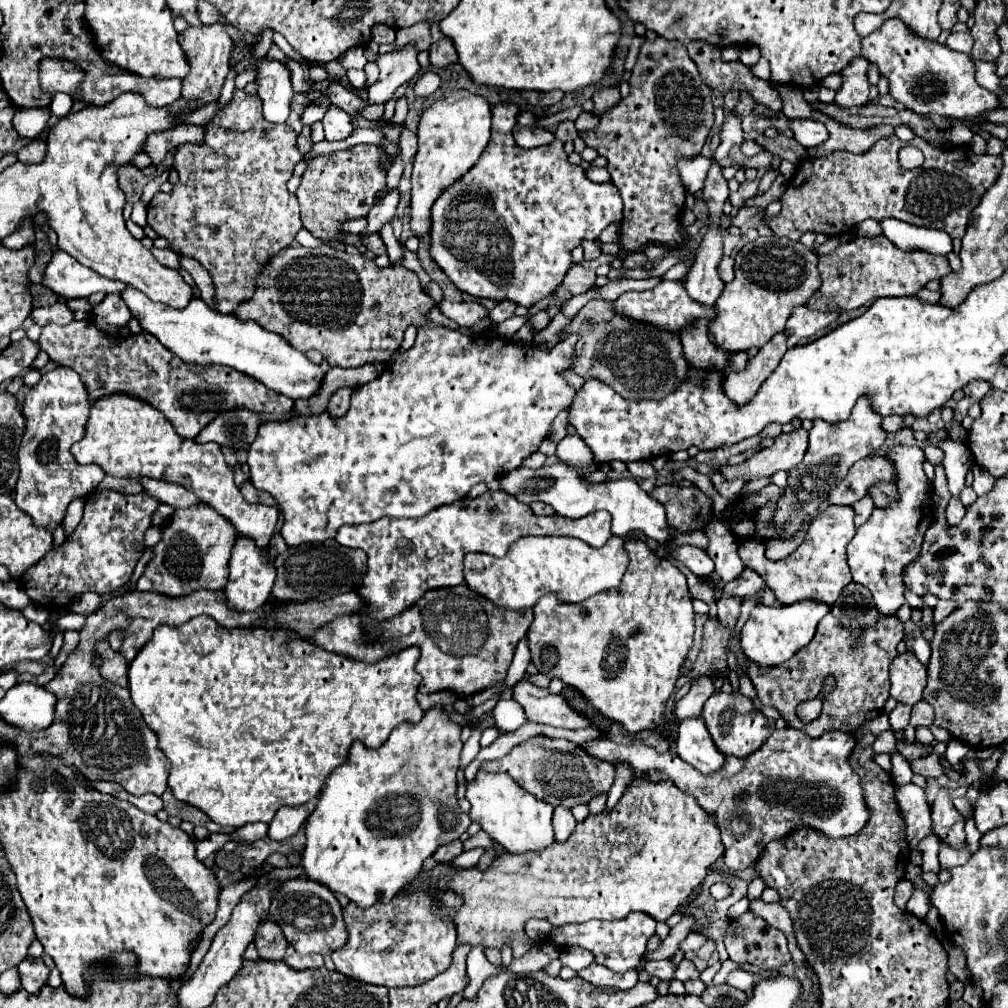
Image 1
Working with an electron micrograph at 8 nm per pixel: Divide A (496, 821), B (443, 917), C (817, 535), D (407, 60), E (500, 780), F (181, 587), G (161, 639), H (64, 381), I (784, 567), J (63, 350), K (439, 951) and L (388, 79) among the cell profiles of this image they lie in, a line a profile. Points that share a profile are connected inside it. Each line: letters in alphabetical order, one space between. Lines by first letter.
A E
B K
C I
D L
F
G
H
J

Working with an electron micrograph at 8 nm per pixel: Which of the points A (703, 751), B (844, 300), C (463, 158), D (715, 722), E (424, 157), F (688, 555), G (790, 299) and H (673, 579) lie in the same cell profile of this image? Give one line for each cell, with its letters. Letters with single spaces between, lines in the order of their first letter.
A
B
C E
D
F
G
H

